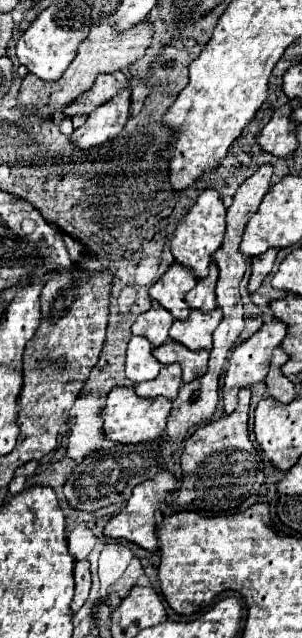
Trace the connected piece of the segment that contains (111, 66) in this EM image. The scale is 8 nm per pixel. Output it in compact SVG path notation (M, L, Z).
M112 17L102 19L100 23L94 23L90 29L90 35L86 37L86 41L82 41L74 61L68 65L68 69L64 71L64 75L54 81L54 83L44 83L42 79L34 77L32 73L28 73L22 79L20 85L20 93L18 93L18 109L22 113L40 113L42 117L52 117L52 115L64 115L62 111L66 107L70 107L82 93L86 93L98 75L102 73L114 73L118 71L126 71L130 63L138 61L144 51L150 45L150 37L152 37L152 25L148 21L142 21L140 25L136 25L132 31L126 33L114 33L112 31Z

